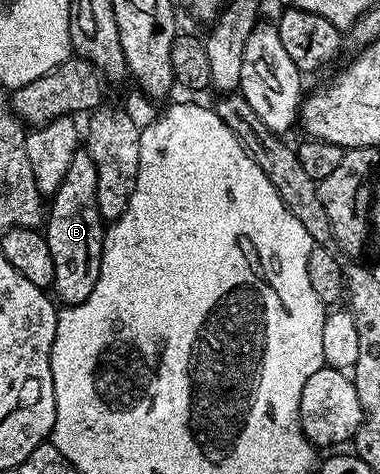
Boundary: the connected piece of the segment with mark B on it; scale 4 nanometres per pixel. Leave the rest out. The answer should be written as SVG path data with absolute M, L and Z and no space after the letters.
M78 149L77 153L74 154L71 168L67 168L67 176L57 193L52 195L51 202L53 202L53 207L50 210L48 207L47 221L43 226L47 248L51 248L51 264L54 265L51 290L58 303L65 302L61 304L66 307L77 306L83 300L87 300L87 296L91 296L91 292L95 288L95 280L99 280L99 268L105 247L106 227L103 225L97 203L97 173L88 149Z

